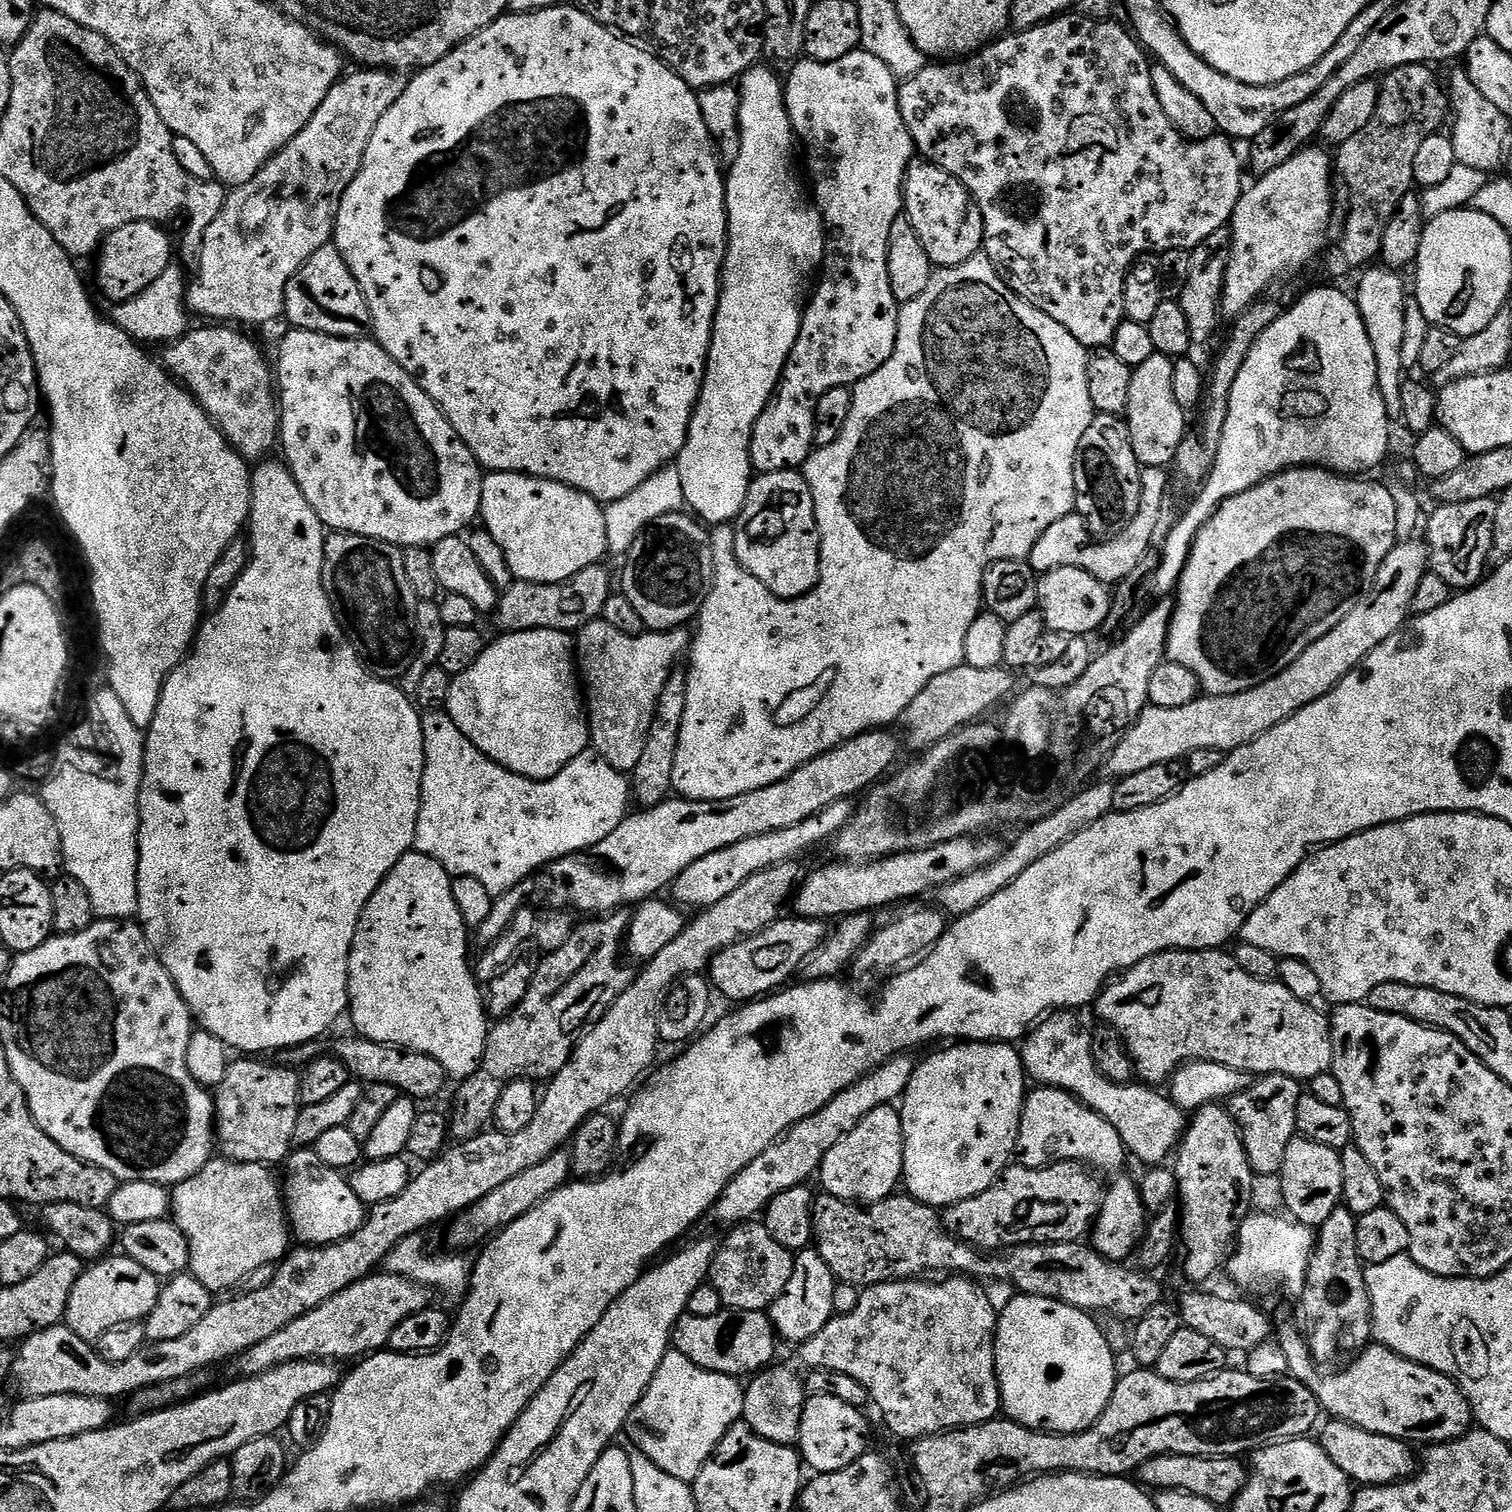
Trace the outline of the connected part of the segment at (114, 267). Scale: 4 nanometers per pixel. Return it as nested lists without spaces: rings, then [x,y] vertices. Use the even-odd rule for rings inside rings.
[[[138,220],[114,230],[104,237],[100,261],[96,264],[96,280],[112,302],[123,302],[142,294],[150,282],[154,282],[168,265],[173,263],[172,240],[161,225],[150,220]],[[104,250],[104,253],[102,253]]]

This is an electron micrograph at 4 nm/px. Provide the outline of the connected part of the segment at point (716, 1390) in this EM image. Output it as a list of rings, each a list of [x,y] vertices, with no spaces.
[[[669,1349],[651,1386],[625,1424],[627,1439],[667,1474],[695,1483],[722,1438],[741,1421],[744,1389],[737,1377],[708,1372],[680,1351]]]

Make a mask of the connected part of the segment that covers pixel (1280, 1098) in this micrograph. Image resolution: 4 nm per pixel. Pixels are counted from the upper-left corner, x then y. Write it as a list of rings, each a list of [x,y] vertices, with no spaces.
[[[1261,1076],[1252,1083],[1245,1092],[1227,1101],[1226,1107],[1236,1119],[1236,1125],[1240,1127],[1246,1146],[1246,1154],[1252,1163],[1252,1171],[1257,1176],[1277,1175],[1282,1166],[1282,1158],[1286,1158],[1286,1146],[1297,1135],[1296,1115],[1298,1114],[1298,1098],[1302,1094],[1301,1081],[1289,1076]]]

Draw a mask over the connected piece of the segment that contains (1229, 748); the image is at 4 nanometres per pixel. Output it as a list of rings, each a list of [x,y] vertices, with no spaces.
[[[1423,539],[1397,542],[1390,550],[1390,554],[1386,554],[1370,590],[1364,599],[1358,602],[1358,606],[1354,606],[1354,610],[1350,610],[1350,614],[1346,614],[1346,618],[1342,618],[1342,622],[1338,622],[1334,630],[1322,634],[1318,642],[1306,646],[1306,650],[1302,650],[1302,654],[1298,654],[1298,658],[1294,658],[1294,662],[1290,662],[1290,666],[1286,666],[1286,670],[1282,670],[1274,678],[1250,690],[1242,690],[1238,694],[1229,696],[1201,694],[1194,702],[1190,702],[1190,706],[1177,706],[1175,710],[1166,710],[1163,706],[1145,708],[1108,757],[1106,772],[1112,775],[1109,777],[1119,778],[1138,774],[1150,766],[1158,766],[1162,762],[1171,760],[1183,761],[1194,750],[1203,748],[1227,754],[1262,738],[1266,730],[1274,730],[1274,726],[1286,722],[1294,714],[1298,714],[1298,710],[1310,706],[1310,702],[1330,694],[1330,690],[1334,690],[1334,686],[1338,686],[1338,682],[1342,682],[1346,674],[1354,671],[1375,648],[1382,646],[1386,638],[1390,638],[1398,629],[1403,628],[1410,619],[1414,594],[1418,594],[1418,582],[1422,582],[1422,578],[1429,571],[1428,545]]]

